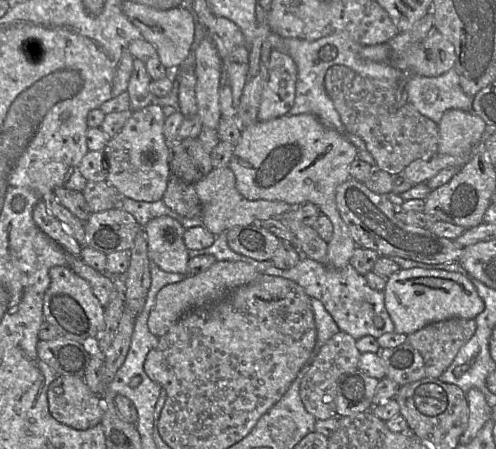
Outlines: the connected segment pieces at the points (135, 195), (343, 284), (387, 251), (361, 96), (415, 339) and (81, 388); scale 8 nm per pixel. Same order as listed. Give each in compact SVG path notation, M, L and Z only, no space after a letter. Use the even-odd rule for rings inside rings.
M149 104L141 110L133 112L122 129L107 141L103 149L107 164L105 181L113 186L122 197L142 202L157 202L162 199L171 176L171 142L168 142L165 138L164 121L162 107Z
M303 257L301 261L289 270L269 267L261 274L292 280L300 285L306 294L320 301L332 316L340 331L349 334L355 340L364 336L376 339L386 333L395 332L395 327L385 307L384 293L372 289L363 275L348 263L341 269L333 269L314 259ZM380 316L385 324L382 328L374 325L374 317Z
M352 178L336 188L336 205L356 246L375 251L379 256L400 257L427 264L458 262L462 249L455 242L438 237L429 229L407 225L395 216L395 205L387 196L370 191Z
M338 65L328 69L325 93L341 119L344 136L348 133L359 136L379 170L398 175L411 162L438 153L438 124L421 115L412 104L398 107L396 82L368 78Z
M449 319L429 324L407 335L407 342L422 356L428 378L439 378L459 350L476 332L475 319Z
M59 375L47 390L49 411L54 419L77 430L101 423L103 397L92 392L82 378Z

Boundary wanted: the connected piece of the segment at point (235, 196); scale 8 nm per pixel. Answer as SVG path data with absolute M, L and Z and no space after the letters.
M213 168L194 188L201 203L201 218L204 227L218 235L238 226L248 226L256 221L277 218L289 211L296 211L300 205L283 201L247 200L236 188L234 173L229 168Z

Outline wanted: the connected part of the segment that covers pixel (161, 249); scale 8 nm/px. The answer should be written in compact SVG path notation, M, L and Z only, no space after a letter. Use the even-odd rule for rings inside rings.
M161 216L150 220L144 226L144 230L147 234L148 257L150 262L154 262L164 272L186 273L190 260L190 251L184 243L183 236L186 228L182 223L171 216Z

